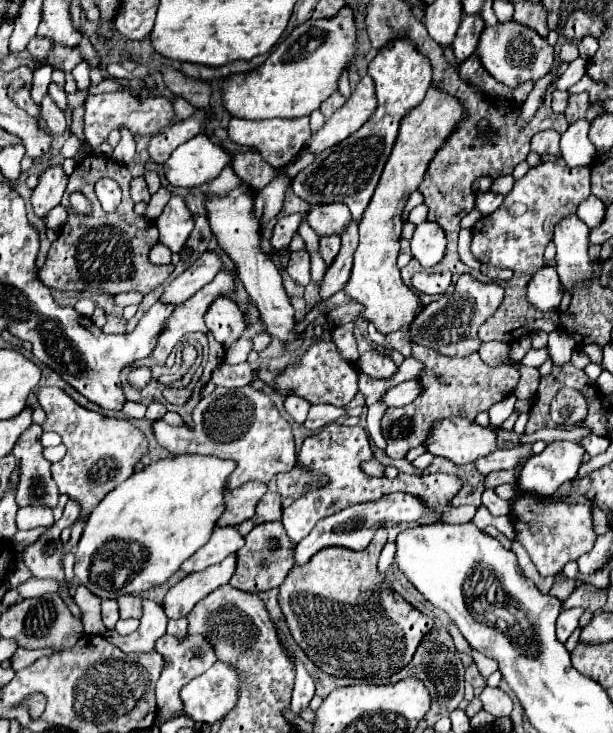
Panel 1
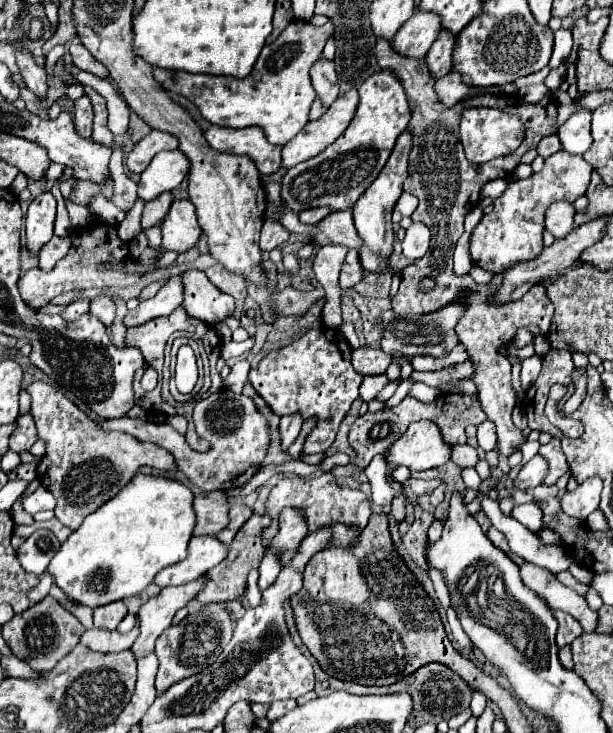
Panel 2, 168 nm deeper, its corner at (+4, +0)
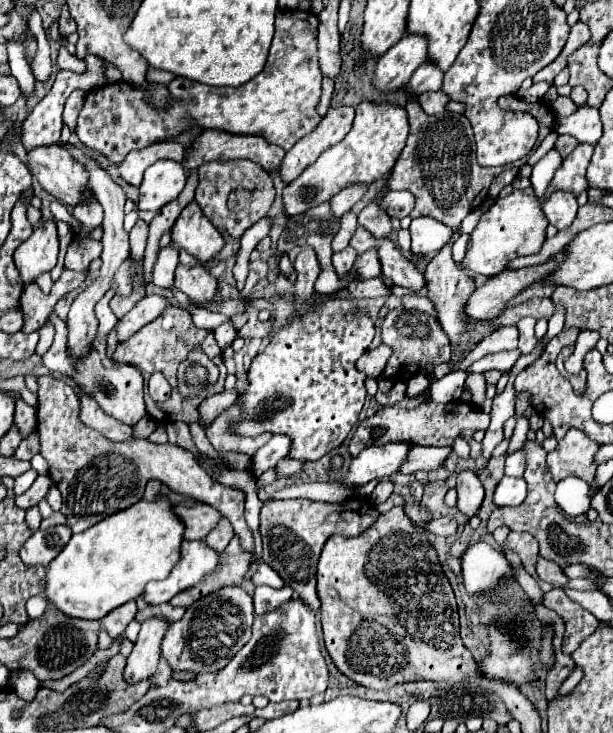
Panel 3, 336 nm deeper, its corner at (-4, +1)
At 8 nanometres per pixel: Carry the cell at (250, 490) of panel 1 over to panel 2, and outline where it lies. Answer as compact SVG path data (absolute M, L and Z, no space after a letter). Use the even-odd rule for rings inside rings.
M222 490L196 496L192 506L196 512L196 526L192 536L214 536L228 524L228 498Z

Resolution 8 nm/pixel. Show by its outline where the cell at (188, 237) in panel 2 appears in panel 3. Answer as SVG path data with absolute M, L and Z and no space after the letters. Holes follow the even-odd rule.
M192 201L184 207L172 227L172 243L186 249L196 259L208 261L222 249L224 239L220 231L204 217L200 205Z

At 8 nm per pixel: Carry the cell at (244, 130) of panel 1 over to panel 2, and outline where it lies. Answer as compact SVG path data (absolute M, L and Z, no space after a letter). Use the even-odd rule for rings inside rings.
M210 126L206 132L206 142L210 148L226 154L246 154L254 160L258 172L262 176L270 176L278 172L280 168L280 152L282 146L272 146L262 130L256 130L256 126L250 128L222 128L222 126Z

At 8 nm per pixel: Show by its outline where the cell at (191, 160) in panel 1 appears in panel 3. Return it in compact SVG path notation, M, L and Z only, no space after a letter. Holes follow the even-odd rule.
M156 161L144 173L144 181L140 185L138 209L158 211L162 205L176 199L180 189L186 183L186 171L178 161Z

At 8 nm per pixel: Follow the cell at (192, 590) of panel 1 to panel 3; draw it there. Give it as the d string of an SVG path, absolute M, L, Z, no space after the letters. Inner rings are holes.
M162 615L142 621L140 635L134 643L134 649L124 669L126 681L140 681L156 673L156 667L160 661L160 643L164 639L164 633L168 631L168 625L172 623Z

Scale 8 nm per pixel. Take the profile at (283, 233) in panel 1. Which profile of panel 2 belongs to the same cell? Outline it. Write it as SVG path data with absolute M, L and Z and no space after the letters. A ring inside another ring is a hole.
M328 206L304 210L304 212L300 212L300 222L302 222L302 224L318 224L318 222L320 222L322 218L326 218L328 214L330 214L330 208L328 208Z

